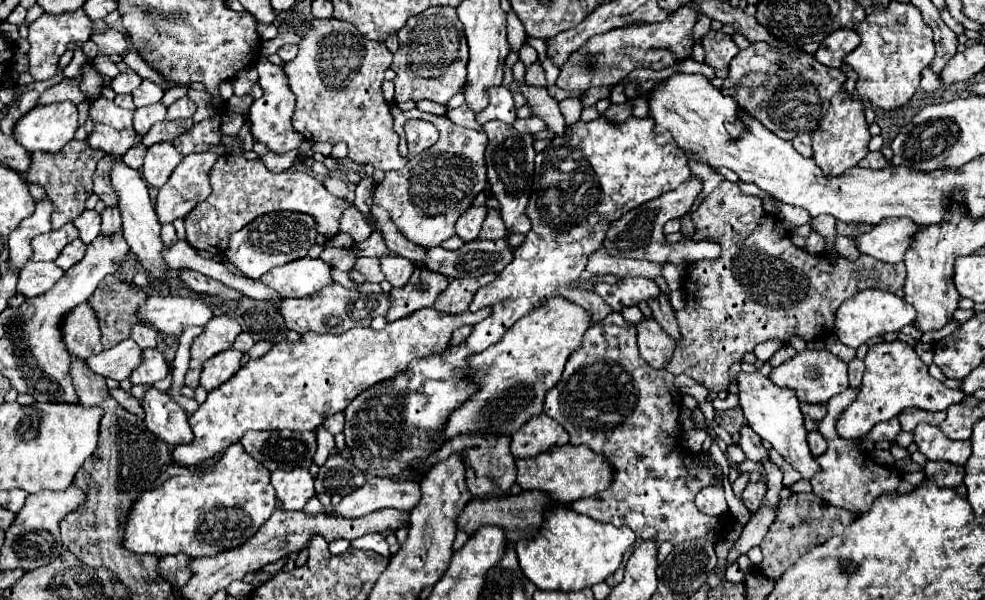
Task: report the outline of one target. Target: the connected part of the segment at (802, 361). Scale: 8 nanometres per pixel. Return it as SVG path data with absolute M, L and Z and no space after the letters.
M807 349L803 353L797 353L793 359L775 367L769 377L775 385L793 389L797 393L797 399L803 403L827 403L833 395L837 395L849 387L847 363L825 349L821 349L821 351Z

